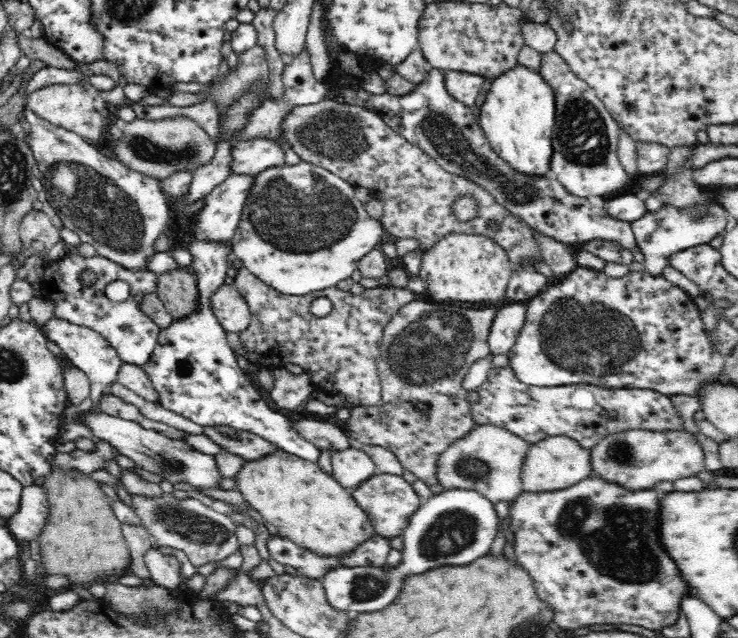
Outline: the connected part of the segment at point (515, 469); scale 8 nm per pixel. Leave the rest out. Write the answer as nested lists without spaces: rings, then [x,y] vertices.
[[[477,424],[470,432],[456,439],[440,456],[437,471],[439,483],[445,490],[476,490],[494,504],[500,500],[514,502],[523,492],[521,474],[530,446],[530,441],[508,431],[502,425]]]

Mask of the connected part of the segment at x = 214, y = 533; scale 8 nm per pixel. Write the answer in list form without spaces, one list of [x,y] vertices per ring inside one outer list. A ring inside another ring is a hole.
[[[163,492],[160,496],[130,494],[132,510],[140,518],[141,526],[152,537],[153,544],[166,546],[184,552],[194,568],[200,568],[208,562],[224,560],[240,548],[235,536],[236,525],[229,516],[218,514],[198,496],[183,495],[177,492]]]

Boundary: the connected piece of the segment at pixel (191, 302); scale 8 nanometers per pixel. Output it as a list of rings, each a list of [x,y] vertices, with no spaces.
[[[186,270],[160,274],[156,295],[164,303],[173,322],[190,318],[200,310],[197,279]]]

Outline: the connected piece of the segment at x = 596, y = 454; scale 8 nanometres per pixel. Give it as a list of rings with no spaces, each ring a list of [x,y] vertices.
[[[624,429],[616,434],[606,435],[591,448],[594,476],[616,482],[633,490],[652,489],[664,481],[696,477],[706,470],[704,450],[700,440],[682,429]]]

